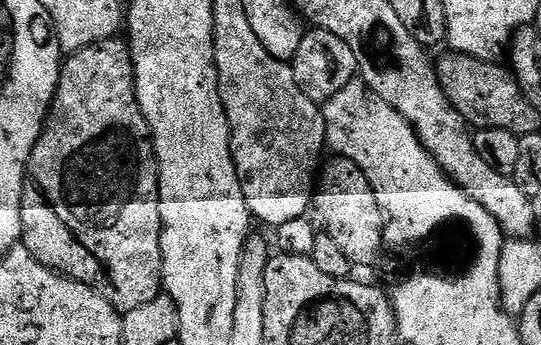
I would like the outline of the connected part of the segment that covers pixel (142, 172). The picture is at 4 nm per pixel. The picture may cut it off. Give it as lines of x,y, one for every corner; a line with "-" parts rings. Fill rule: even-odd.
115,38
101,40
87,48
81,48
73,53
63,63
58,89
54,101
50,103
50,113
46,115
46,123
42,126
42,133
30,155
28,176
36,187
42,191
42,204
38,212
29,213
28,220
39,224
42,228
54,228
47,236
37,236
30,226
23,227
21,243
42,263
45,268
59,272
70,280
80,282
92,290
96,290
120,314
128,313
144,303
152,302
163,291
162,287
162,219
158,205
158,162
154,158
154,141
150,135
150,127
138,105
136,90
134,89
134,63
130,57
130,46
125,39

